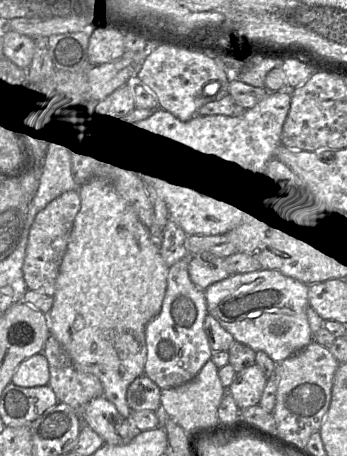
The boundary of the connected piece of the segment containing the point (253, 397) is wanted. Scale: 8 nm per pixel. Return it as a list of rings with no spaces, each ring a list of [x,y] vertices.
[[[255,364],[236,373],[228,392],[238,407],[244,410],[259,405],[267,380],[260,367]]]

